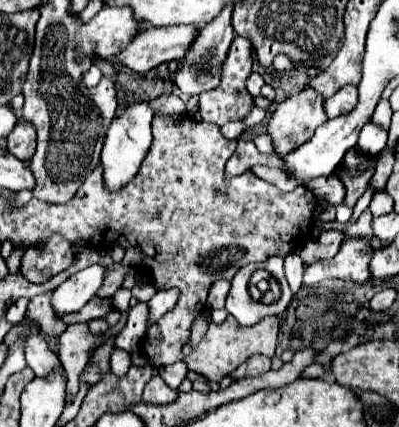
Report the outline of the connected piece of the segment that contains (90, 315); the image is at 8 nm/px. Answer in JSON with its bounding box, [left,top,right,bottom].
[61,296,111,325]

